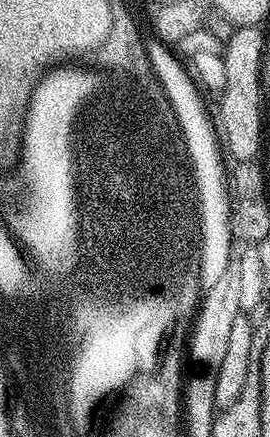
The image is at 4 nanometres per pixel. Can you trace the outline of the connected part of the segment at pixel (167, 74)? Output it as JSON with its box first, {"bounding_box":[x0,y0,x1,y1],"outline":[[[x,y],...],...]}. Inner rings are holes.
{"bounding_box":[148,39,233,289],"outline":[[[150,39],[148,48],[151,49],[152,60],[155,61],[154,68],[158,69],[159,76],[163,78],[160,80],[160,85],[164,94],[172,108],[176,110],[176,120],[181,122],[184,140],[193,157],[194,169],[199,168],[196,194],[202,197],[202,224],[205,225],[204,231],[207,231],[207,245],[201,251],[200,282],[204,289],[212,288],[217,286],[217,282],[221,282],[221,278],[233,264],[231,198],[227,190],[228,173],[225,171],[225,156],[221,151],[221,140],[217,135],[213,120],[213,125],[211,125],[211,120],[207,117],[207,108],[203,105],[204,97],[201,95],[201,89],[193,79],[192,73],[185,67],[184,61],[168,45],[159,47],[155,40]]]}

